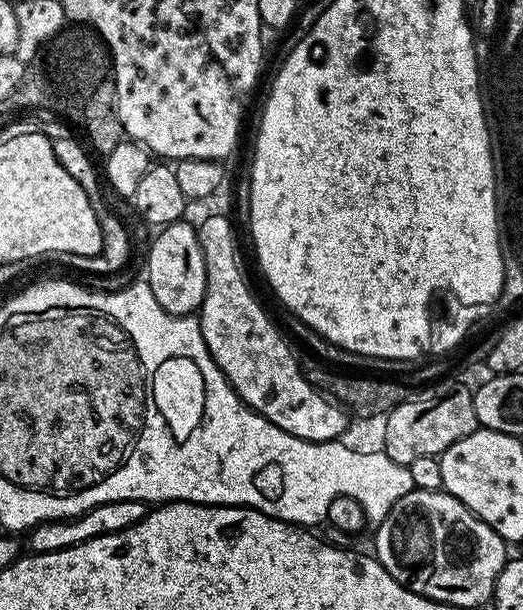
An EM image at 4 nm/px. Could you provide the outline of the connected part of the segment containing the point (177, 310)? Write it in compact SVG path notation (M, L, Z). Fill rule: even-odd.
M188 221L169 223L155 232L156 240L148 247L148 276L146 282L154 293L154 301L168 315L195 316L206 293L206 261L202 257L196 227Z

